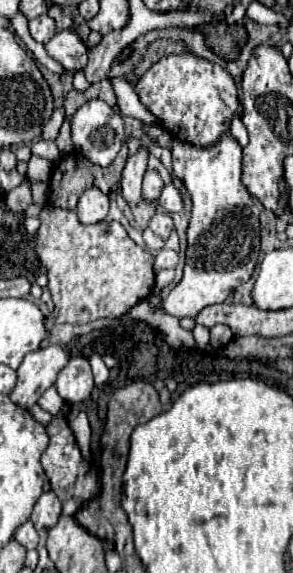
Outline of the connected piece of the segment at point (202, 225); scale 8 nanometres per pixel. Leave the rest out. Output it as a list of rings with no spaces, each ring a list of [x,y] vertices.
[[[224,134],[216,146],[210,148],[174,140],[172,164],[174,174],[182,178],[192,196],[192,216],[188,226],[188,264],[184,266],[184,278],[170,290],[162,306],[176,318],[194,318],[202,308],[224,302],[230,290],[236,290],[250,280],[260,252],[260,208],[240,180],[242,148],[230,134]]]

